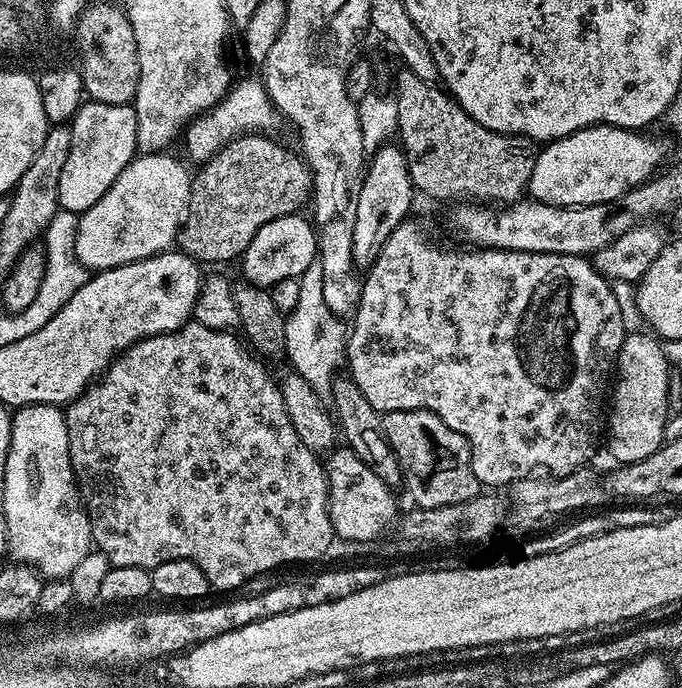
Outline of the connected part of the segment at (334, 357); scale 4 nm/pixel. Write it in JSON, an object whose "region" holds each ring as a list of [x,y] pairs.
{"region":[[[313,262],[299,276],[301,294],[298,304],[292,312],[287,313],[284,321],[286,330],[286,360],[291,371],[297,372],[315,392],[328,394],[332,391],[334,377],[345,367],[348,355],[348,332],[346,324],[339,316],[335,316],[326,306],[326,297],[322,295],[322,266]]]}

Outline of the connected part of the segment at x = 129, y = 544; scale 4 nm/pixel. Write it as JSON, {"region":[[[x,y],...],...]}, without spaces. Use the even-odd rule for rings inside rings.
{"region":[[[189,322],[173,332],[135,340],[108,365],[107,372],[100,373],[78,399],[63,409],[68,431],[68,460],[76,476],[80,499],[88,509],[92,542],[95,551],[104,555],[111,567],[138,566],[151,570],[162,566],[162,562],[189,560],[200,567],[202,574],[206,574],[213,589],[240,588],[251,576],[268,572],[279,564],[292,564],[295,560],[316,560],[327,554],[328,547],[334,541],[328,513],[328,478],[325,465],[321,461],[319,464],[316,461],[319,460],[317,453],[309,450],[302,438],[298,438],[286,414],[279,383],[275,379],[271,380],[267,370],[263,368],[265,365],[239,339],[236,341],[232,336],[235,335],[231,331],[216,332],[212,328]]]}

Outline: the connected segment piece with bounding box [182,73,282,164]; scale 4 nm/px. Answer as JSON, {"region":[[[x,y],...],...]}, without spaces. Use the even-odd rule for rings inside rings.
{"region":[[[259,73],[250,74],[242,79],[239,77],[229,88],[227,95],[210,111],[189,121],[182,134],[182,141],[184,140],[184,148],[194,163],[201,164],[234,137],[252,133],[270,134],[279,124],[282,124],[282,117],[265,89],[263,77]]]}

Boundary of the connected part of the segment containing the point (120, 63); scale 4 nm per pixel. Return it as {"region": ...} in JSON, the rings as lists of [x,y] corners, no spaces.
{"region":[[[89,3],[81,12],[76,27],[76,44],[80,46],[80,73],[85,95],[95,103],[124,105],[131,103],[137,92],[141,70],[138,65],[134,30],[123,9],[110,4]]]}

